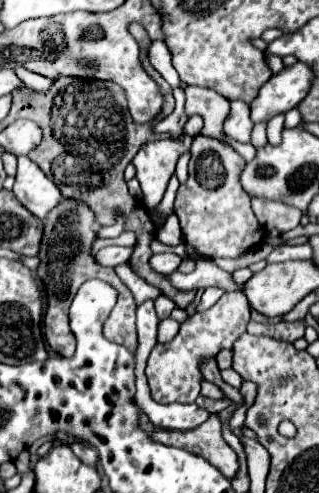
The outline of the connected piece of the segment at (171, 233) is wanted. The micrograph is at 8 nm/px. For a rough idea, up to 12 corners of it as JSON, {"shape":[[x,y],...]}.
{"shape":[[175,214],[157,232],[165,246],[181,244],[179,220]]}

